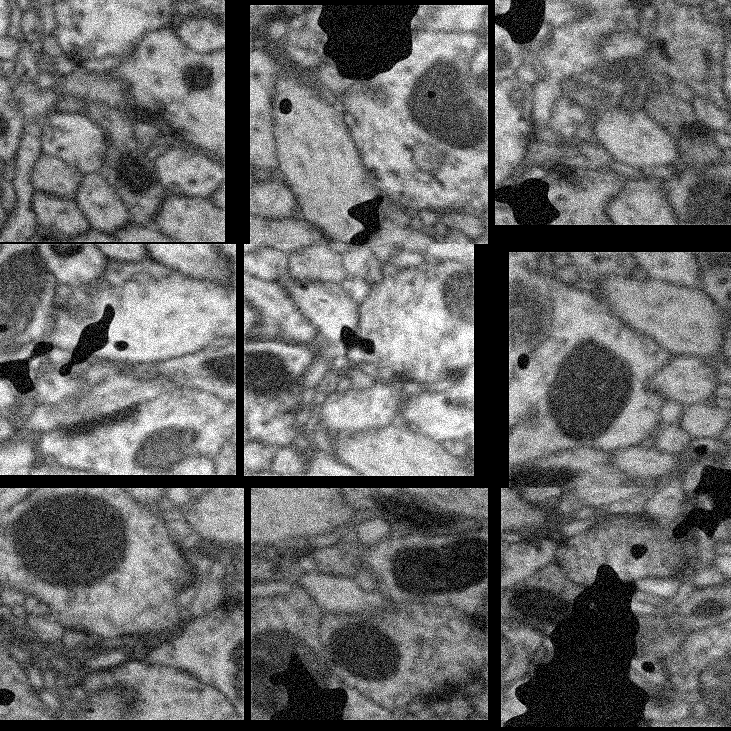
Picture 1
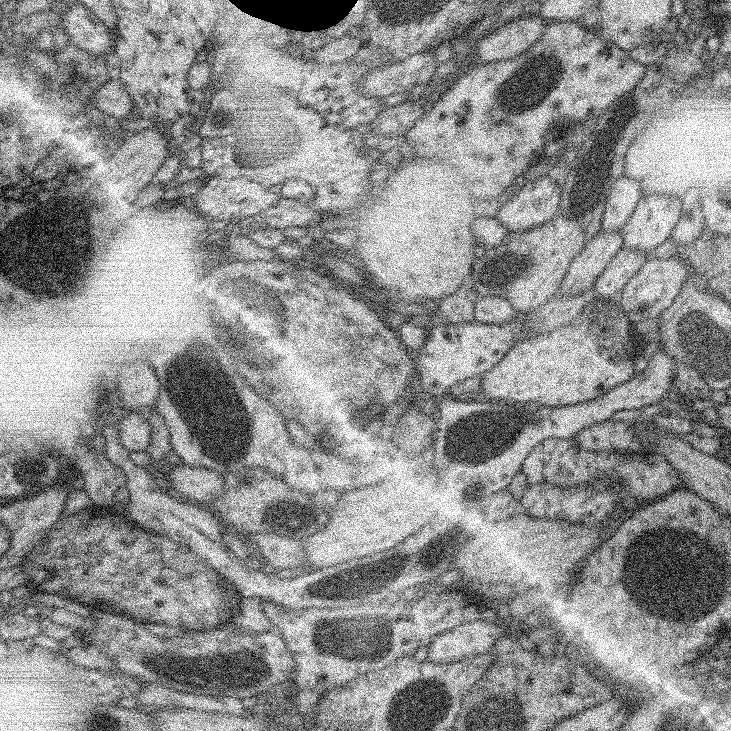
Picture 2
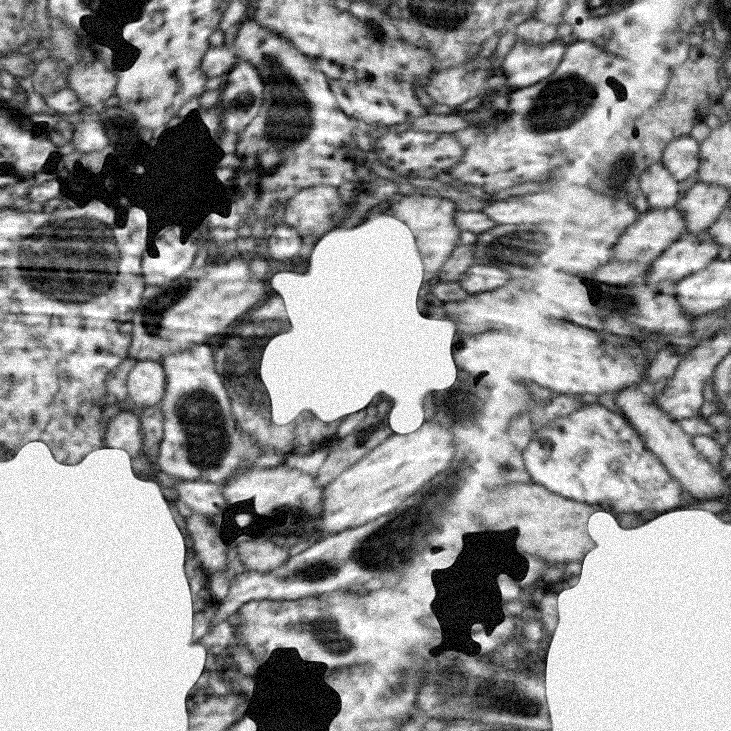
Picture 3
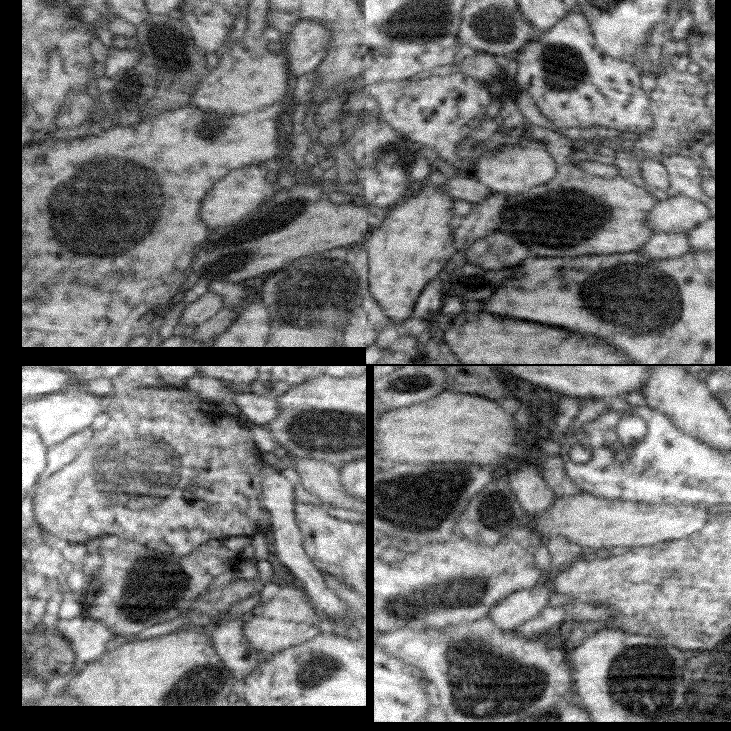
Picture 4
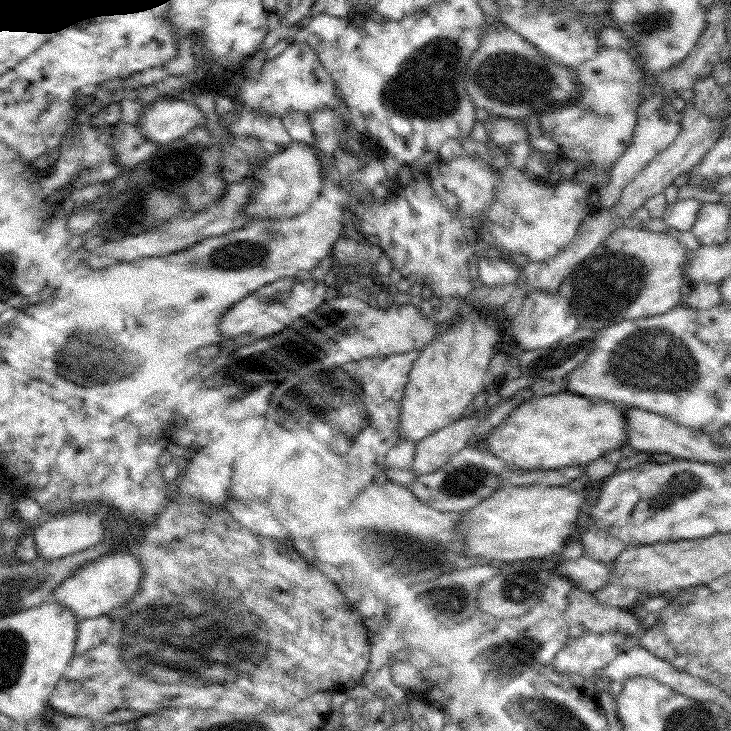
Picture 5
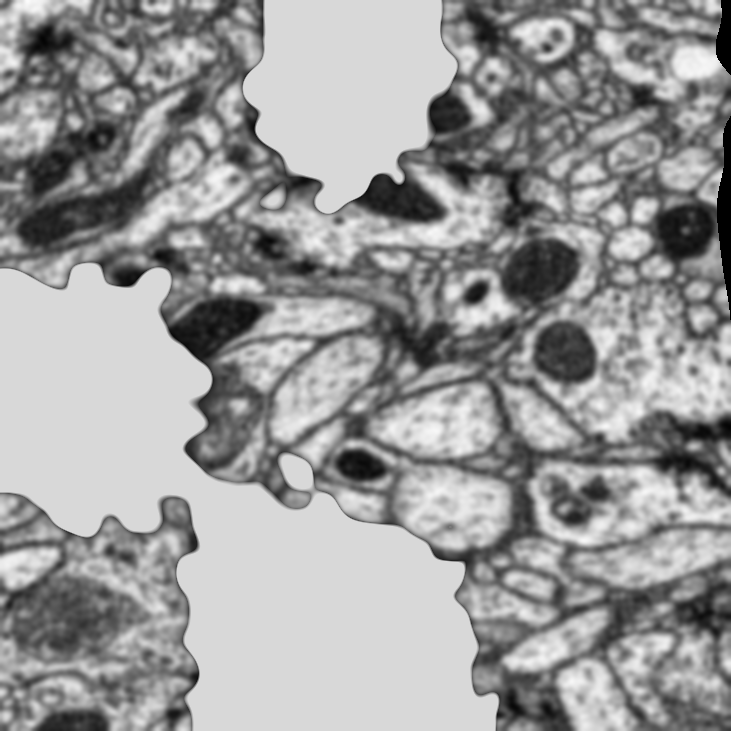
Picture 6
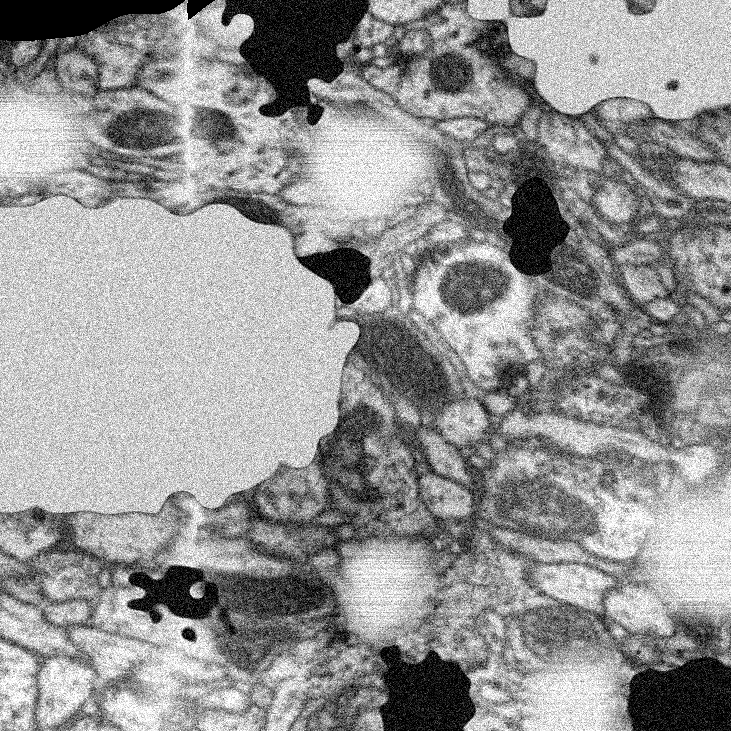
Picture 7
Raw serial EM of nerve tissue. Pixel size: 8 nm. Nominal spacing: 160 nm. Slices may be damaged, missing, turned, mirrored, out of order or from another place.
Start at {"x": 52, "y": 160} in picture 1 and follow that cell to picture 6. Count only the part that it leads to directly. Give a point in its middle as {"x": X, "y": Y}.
{"x": 682, "y": 171}

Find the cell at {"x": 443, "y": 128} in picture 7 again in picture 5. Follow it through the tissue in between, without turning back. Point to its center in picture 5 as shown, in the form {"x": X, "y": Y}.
{"x": 166, "y": 121}

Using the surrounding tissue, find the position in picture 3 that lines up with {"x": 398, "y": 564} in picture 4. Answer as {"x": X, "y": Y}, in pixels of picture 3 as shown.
{"x": 361, "y": 607}

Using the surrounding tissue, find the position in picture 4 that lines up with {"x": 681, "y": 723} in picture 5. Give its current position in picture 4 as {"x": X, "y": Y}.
{"x": 631, "y": 665}

